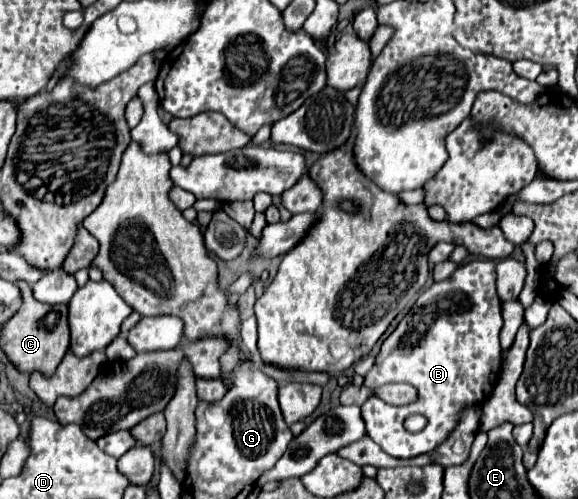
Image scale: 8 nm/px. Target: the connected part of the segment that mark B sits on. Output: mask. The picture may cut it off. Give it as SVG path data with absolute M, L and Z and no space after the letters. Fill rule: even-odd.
M472 259L458 265L458 269L452 273L450 279L432 283L432 287L426 289L412 307L416 319L402 319L394 329L394 333L382 343L376 363L368 371L364 385L368 389L376 389L386 383L408 383L418 391L416 401L408 405L394 407L380 401L378 397L372 397L362 405L362 417L366 421L368 435L388 455L398 459L412 459L416 455L434 451L436 445L448 439L448 433L454 431L456 423L460 423L460 415L466 407L482 405L484 399L488 399L502 365L502 349L498 339L502 329L500 305L502 301L496 295L496 263L490 259ZM412 413L422 413L428 419L428 425L418 433L410 433L404 429L404 419Z

